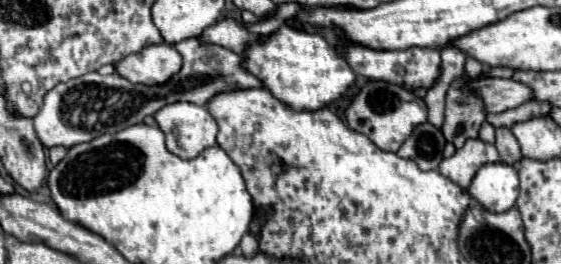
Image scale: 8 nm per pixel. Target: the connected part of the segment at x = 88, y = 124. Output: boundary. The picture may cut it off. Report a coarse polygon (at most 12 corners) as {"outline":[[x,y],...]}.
{"outline":[[201,37],[173,45],[165,85],[87,73],[33,117],[45,147],[143,123],[175,101],[261,87],[241,57]]}

